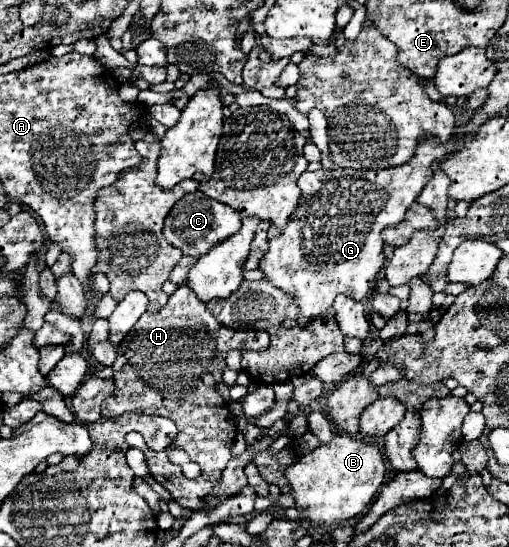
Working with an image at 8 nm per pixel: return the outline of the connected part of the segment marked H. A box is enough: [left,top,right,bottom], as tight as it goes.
[101,286,270,510]

